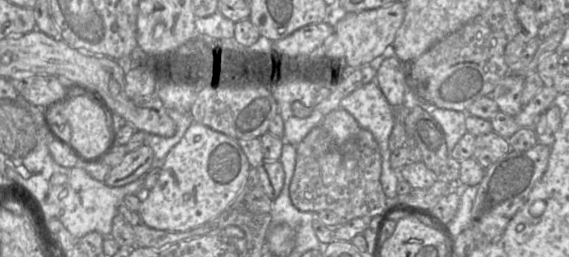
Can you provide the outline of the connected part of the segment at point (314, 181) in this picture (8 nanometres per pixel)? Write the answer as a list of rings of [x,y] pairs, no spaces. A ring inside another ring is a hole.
[[[321,125],[313,128],[306,137],[296,146],[296,165],[290,183],[289,193],[293,205],[302,212],[318,213],[322,210],[331,210],[339,218],[340,224],[347,223],[359,217],[375,217],[383,214],[388,207],[389,200],[381,185],[382,159],[379,146],[369,130],[360,131],[344,143],[336,143],[331,134]],[[328,151],[338,151],[342,155],[342,164],[331,185],[324,185],[320,173],[320,158]]]

